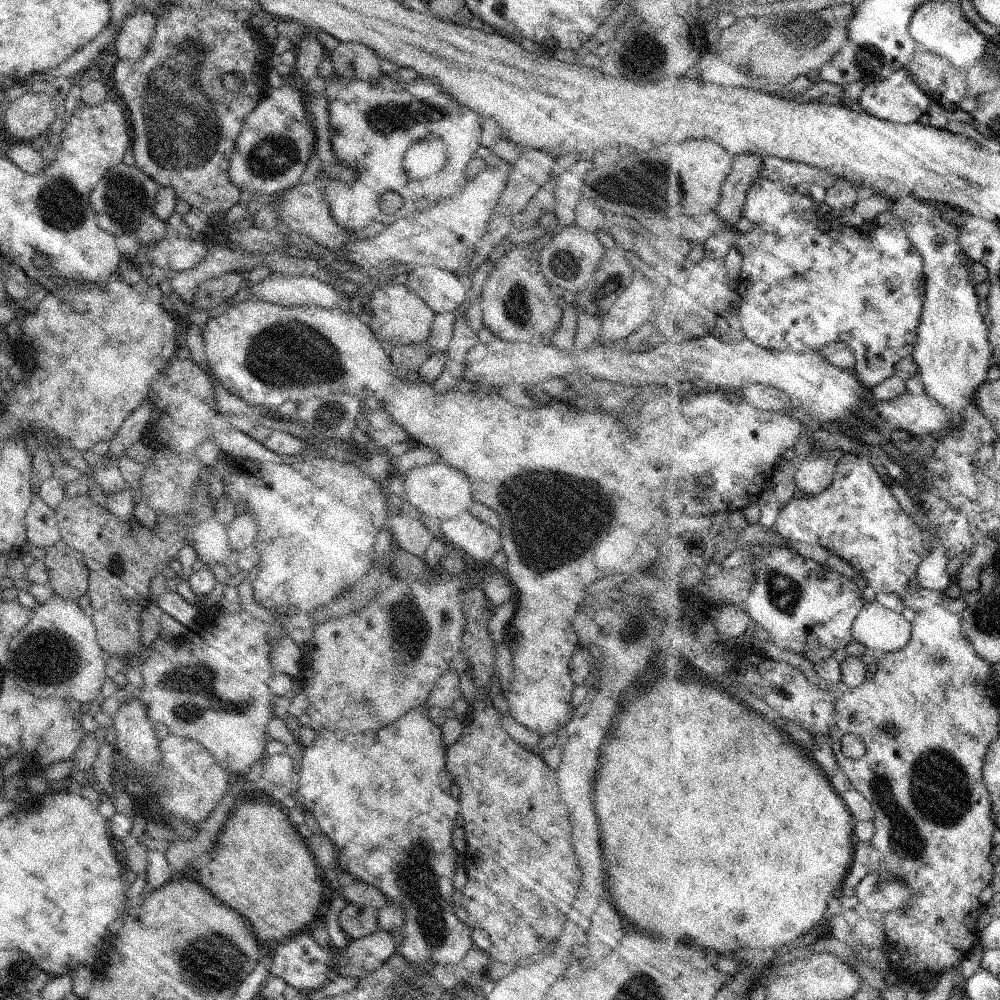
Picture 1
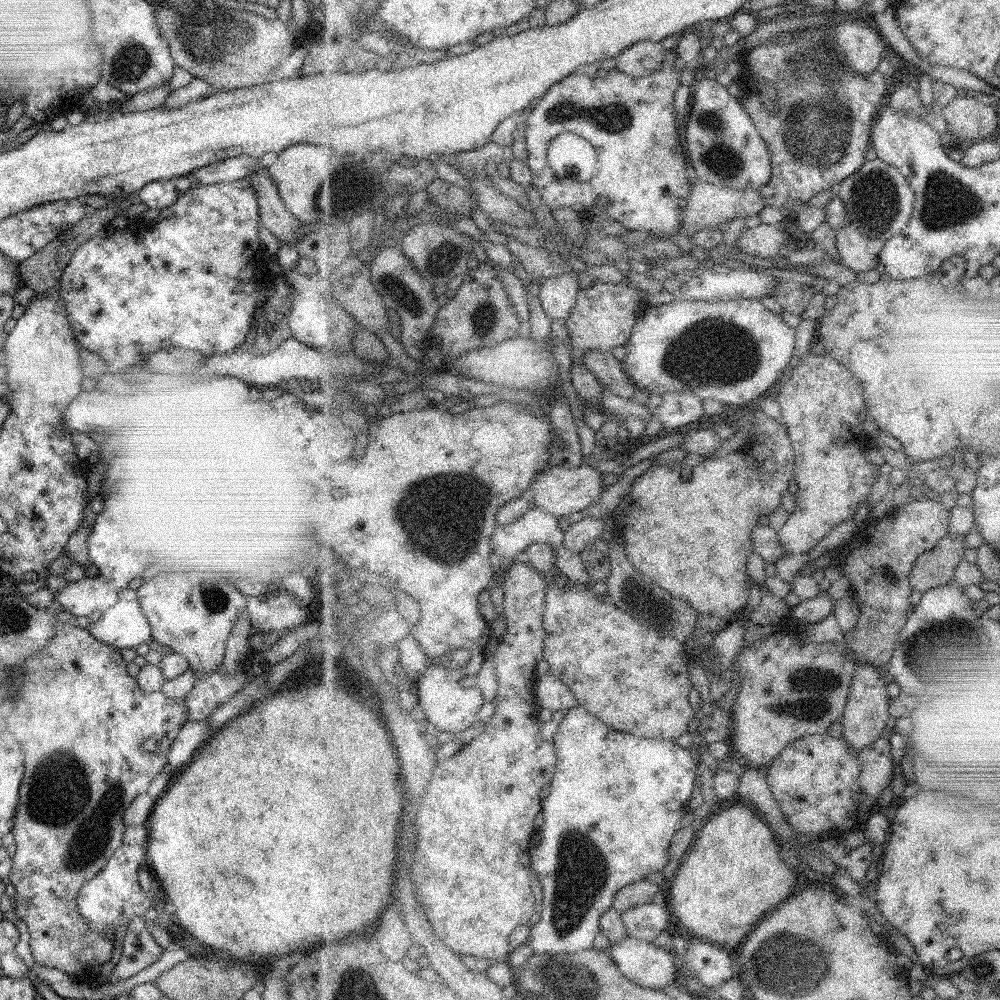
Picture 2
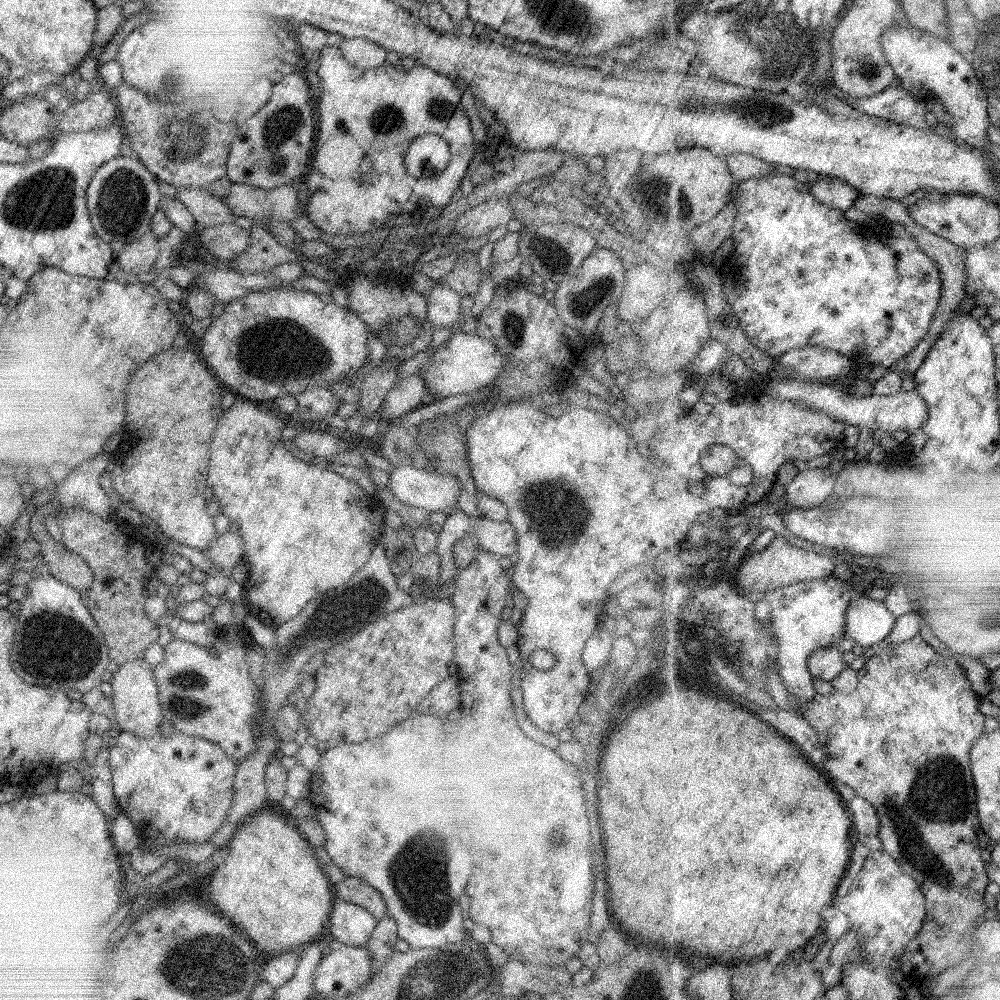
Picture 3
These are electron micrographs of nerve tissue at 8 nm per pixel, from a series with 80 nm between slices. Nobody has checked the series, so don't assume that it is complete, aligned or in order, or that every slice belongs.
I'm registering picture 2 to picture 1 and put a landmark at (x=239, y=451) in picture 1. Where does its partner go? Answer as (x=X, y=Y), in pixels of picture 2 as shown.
(x=760, y=451)

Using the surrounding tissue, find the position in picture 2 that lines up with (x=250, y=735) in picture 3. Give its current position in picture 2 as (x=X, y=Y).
(x=749, y=735)

